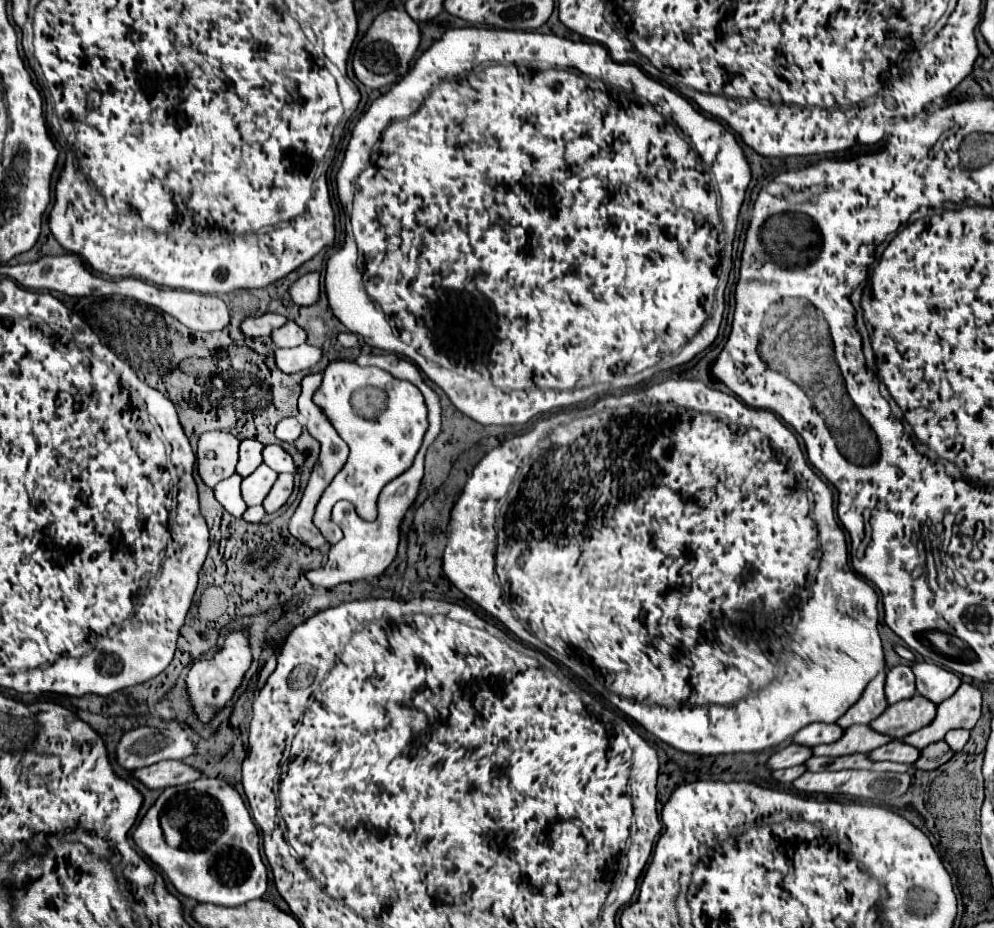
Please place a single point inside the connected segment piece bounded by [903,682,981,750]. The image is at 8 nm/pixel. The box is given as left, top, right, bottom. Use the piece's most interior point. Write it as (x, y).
(962, 710)

